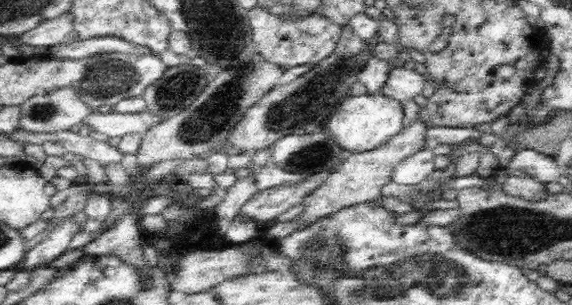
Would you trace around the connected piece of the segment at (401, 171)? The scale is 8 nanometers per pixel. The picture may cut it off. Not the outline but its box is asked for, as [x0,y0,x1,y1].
[393,149,436,184]

